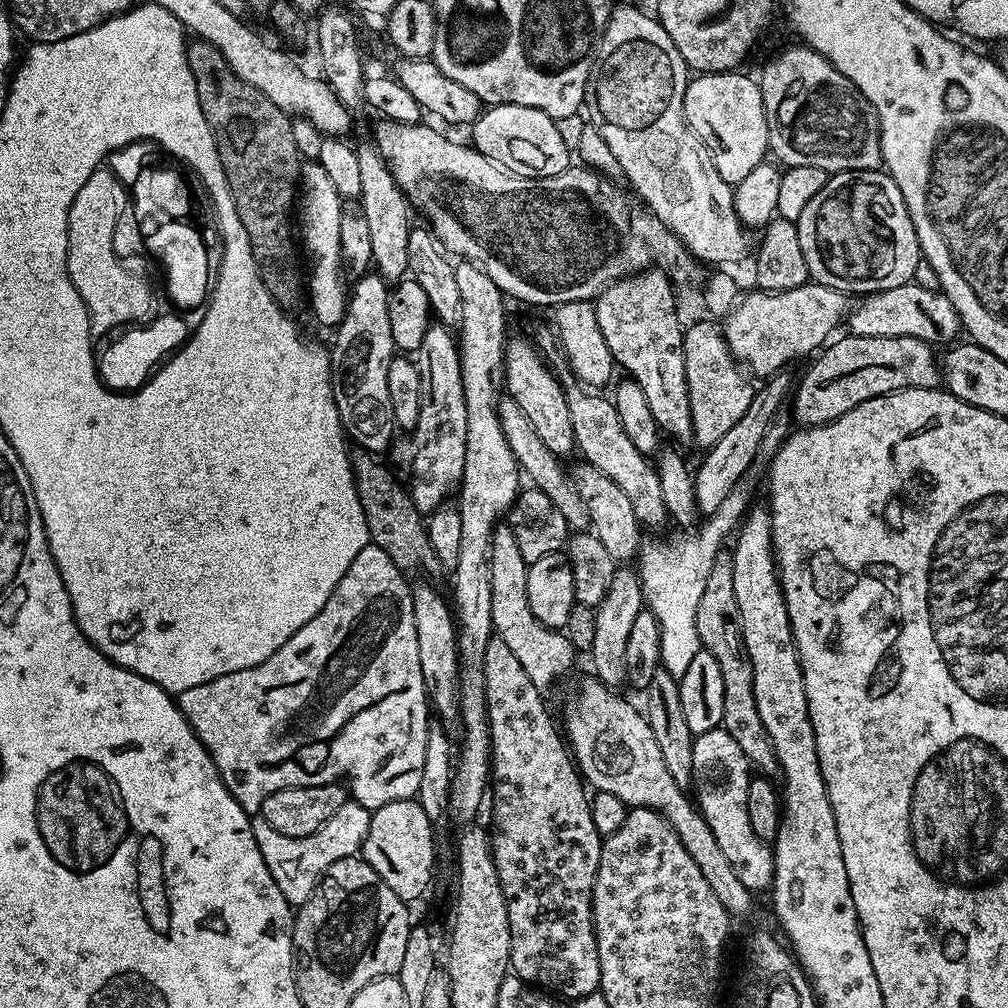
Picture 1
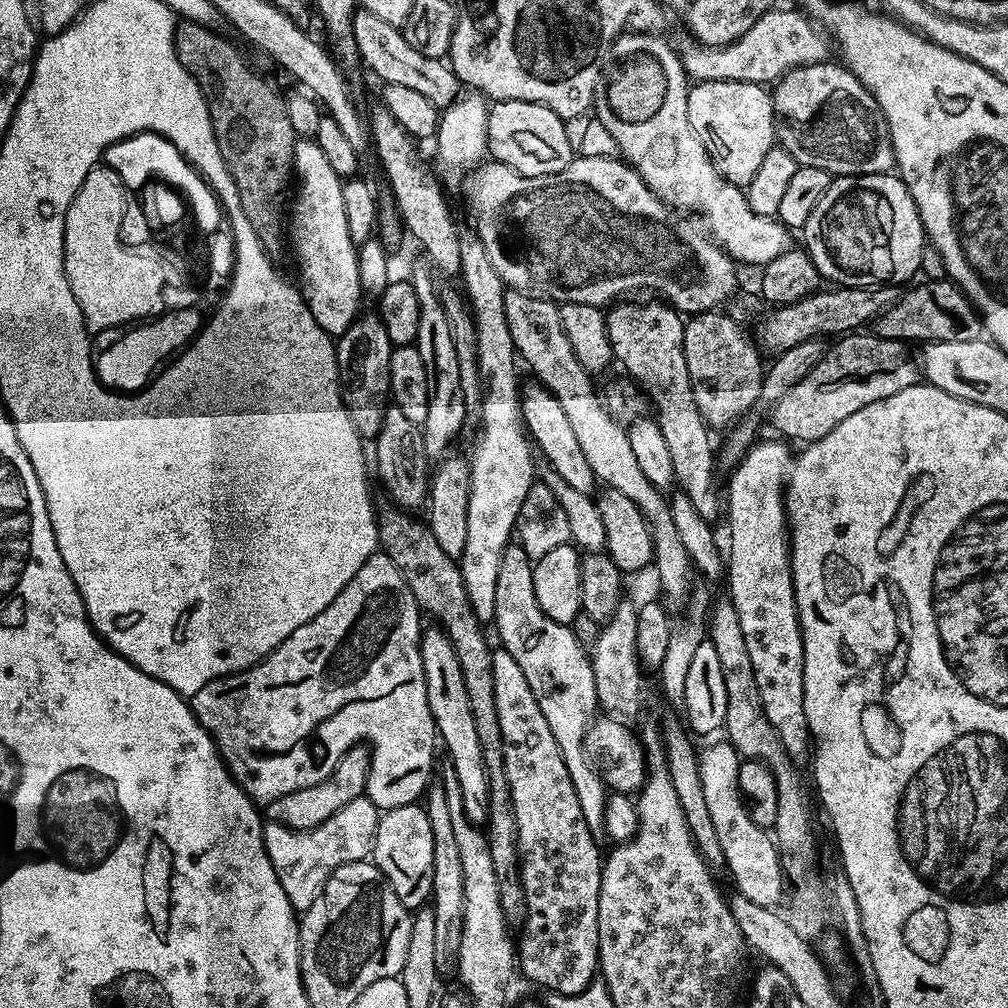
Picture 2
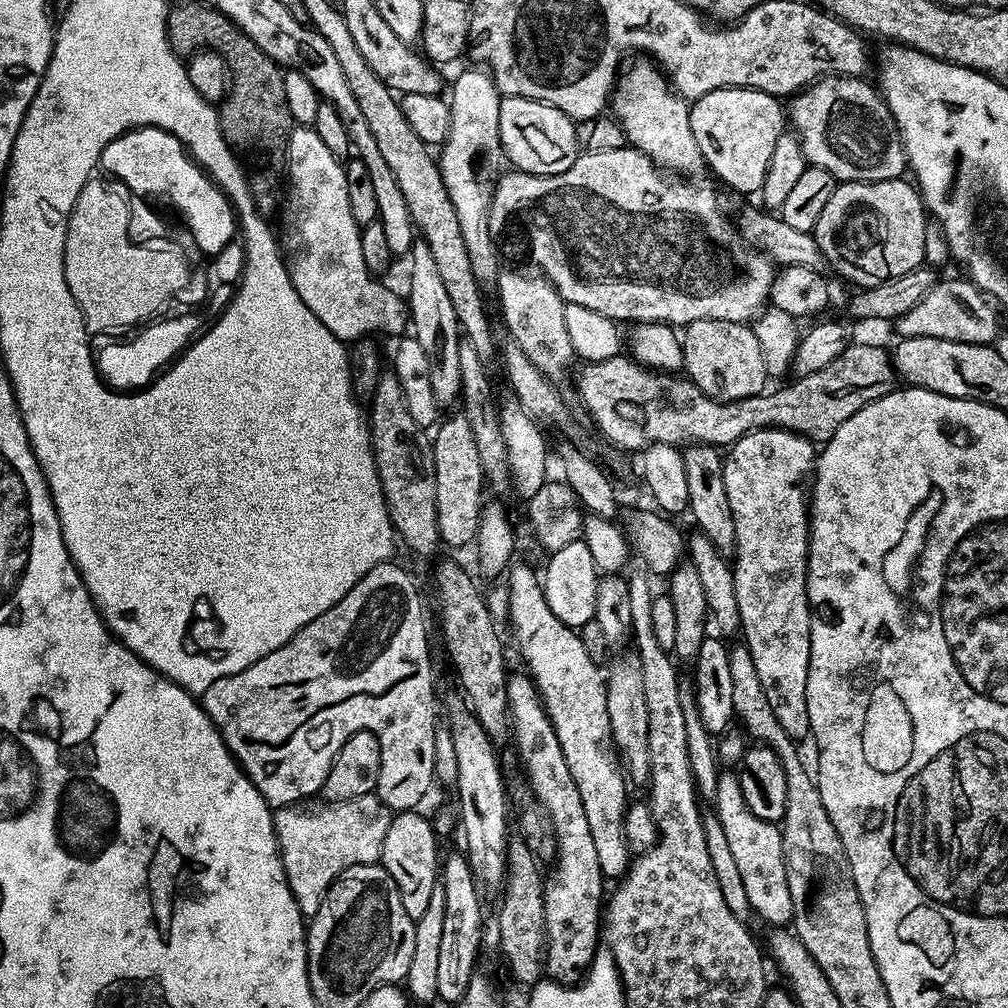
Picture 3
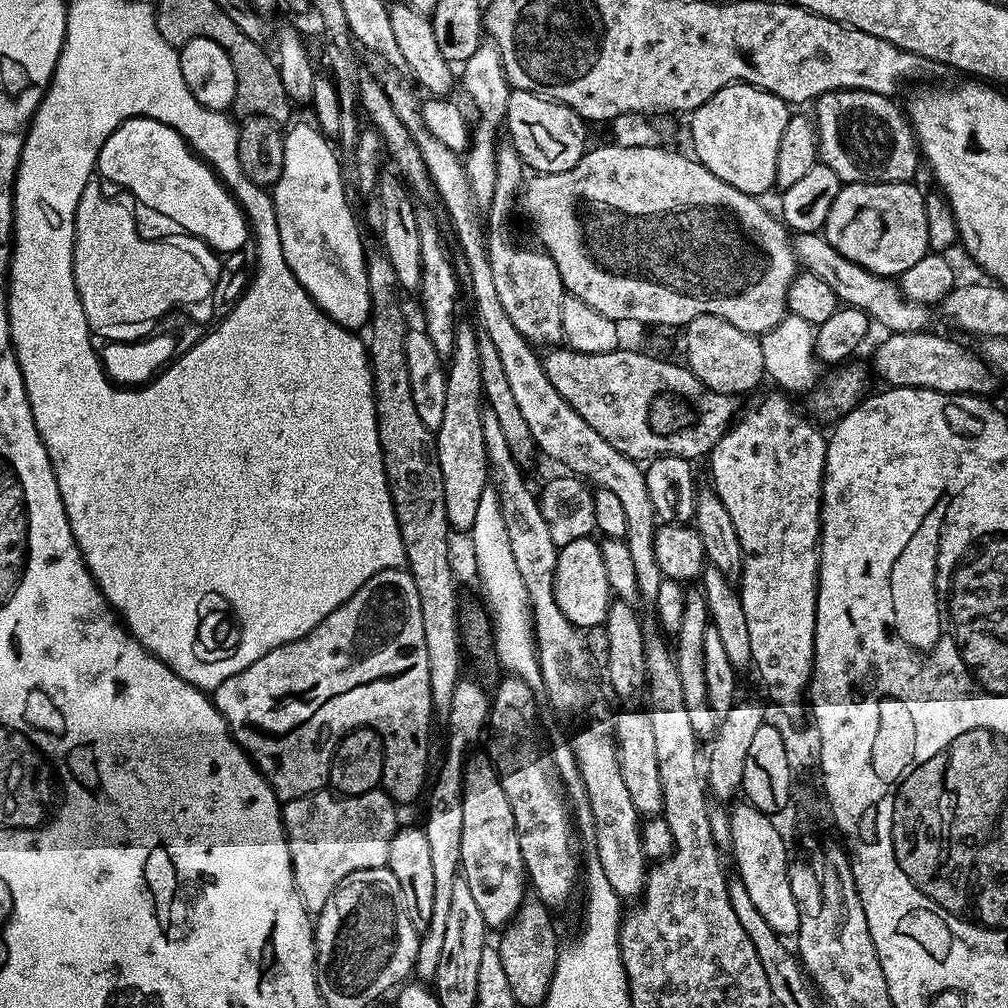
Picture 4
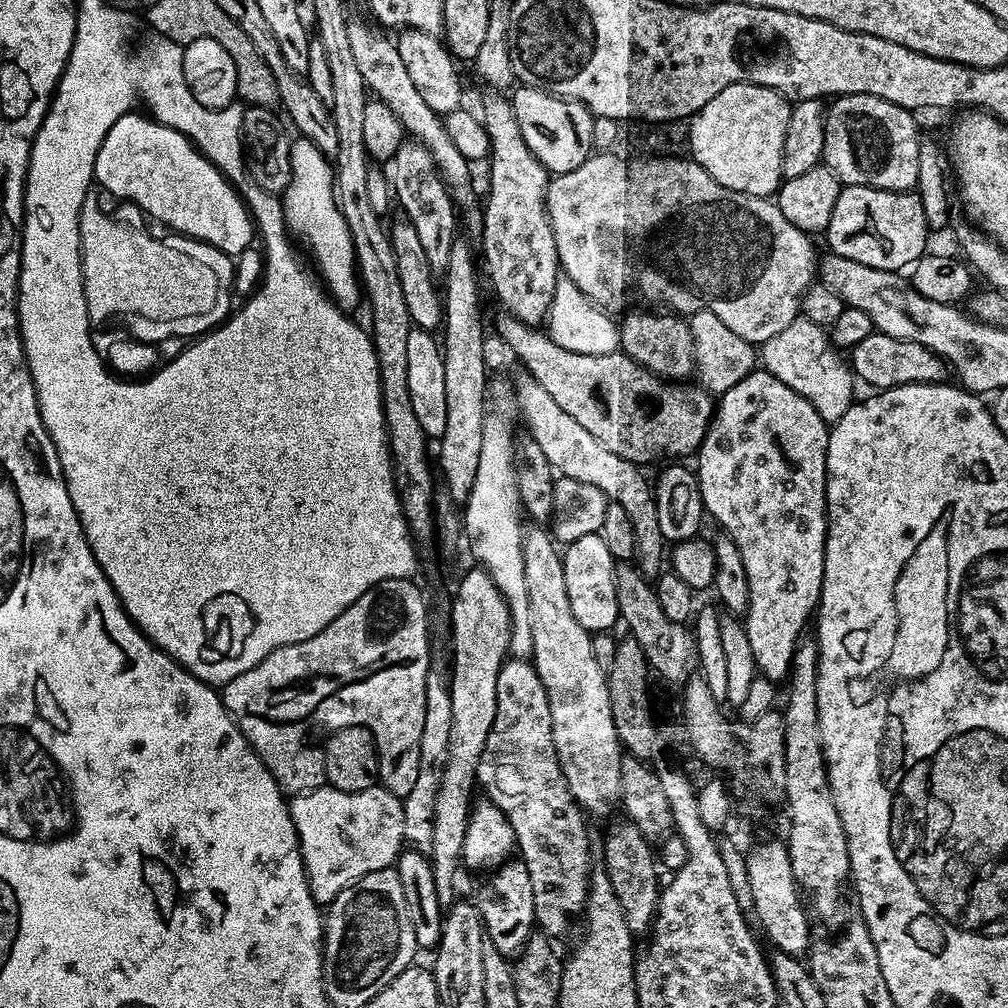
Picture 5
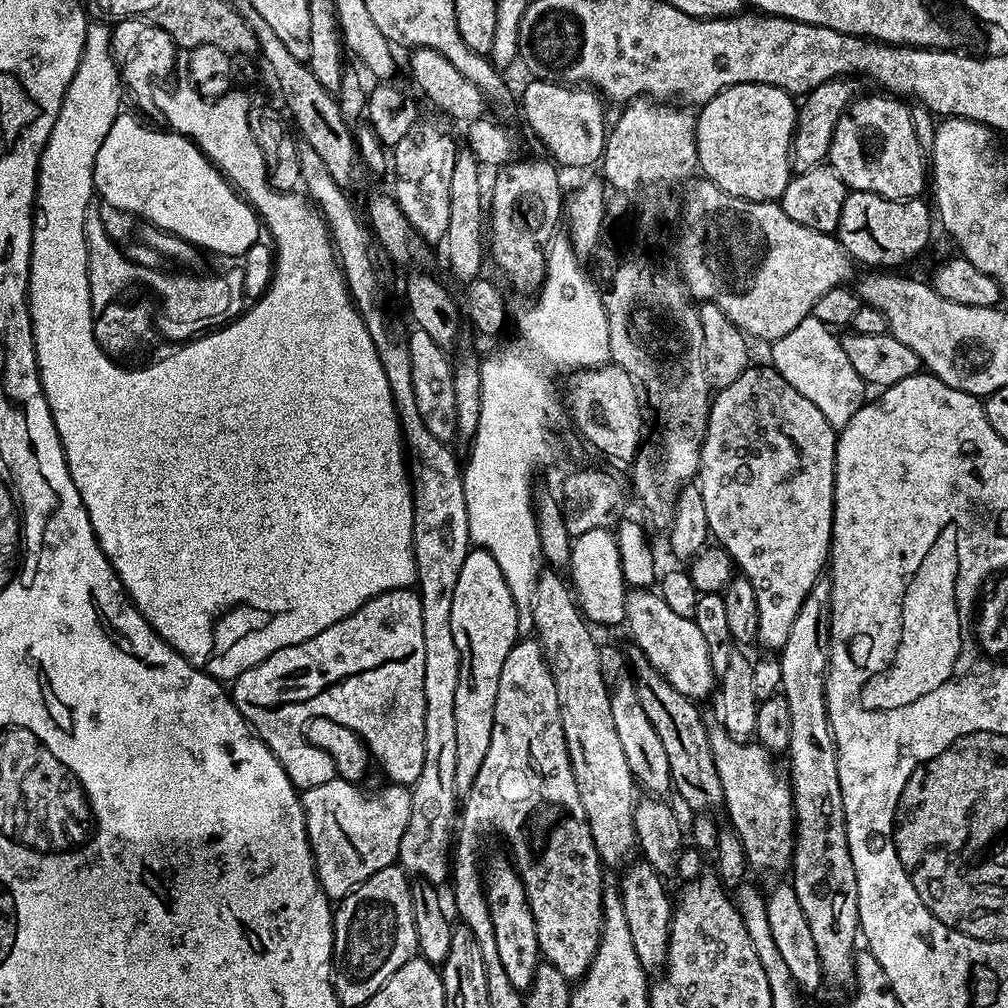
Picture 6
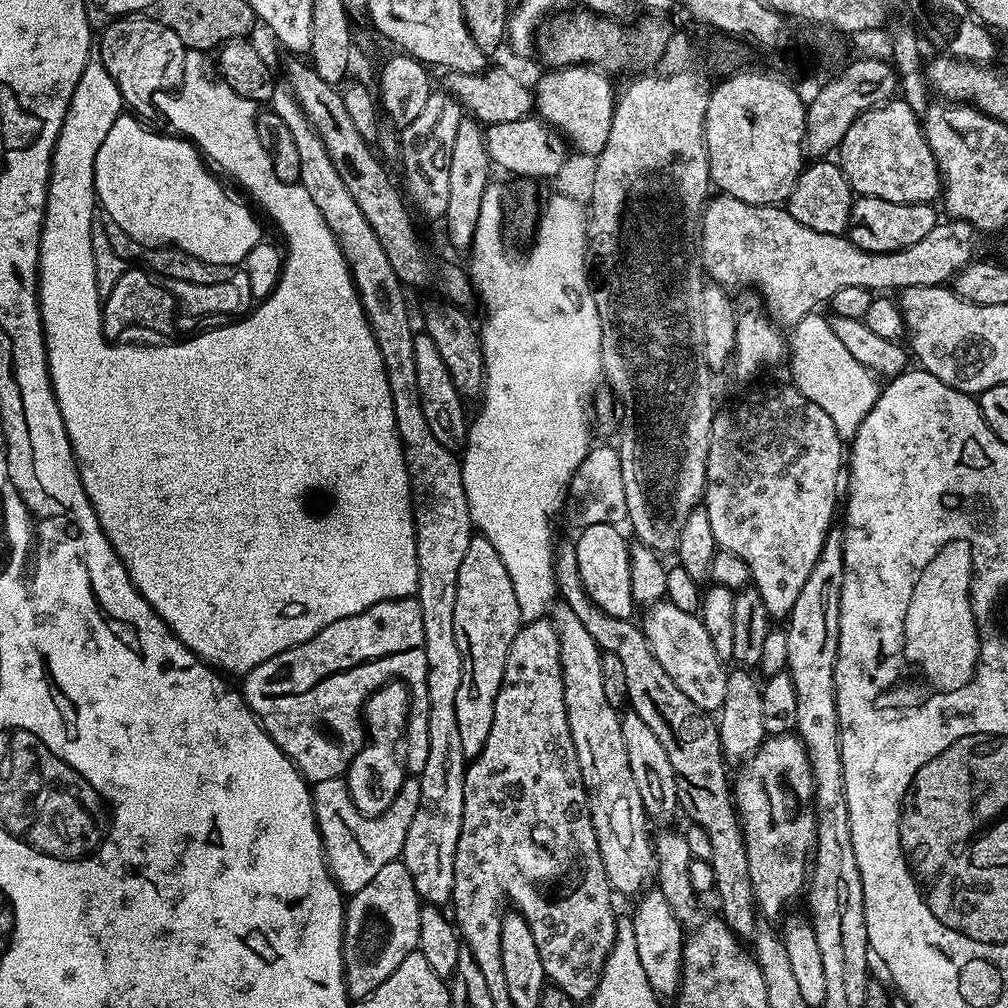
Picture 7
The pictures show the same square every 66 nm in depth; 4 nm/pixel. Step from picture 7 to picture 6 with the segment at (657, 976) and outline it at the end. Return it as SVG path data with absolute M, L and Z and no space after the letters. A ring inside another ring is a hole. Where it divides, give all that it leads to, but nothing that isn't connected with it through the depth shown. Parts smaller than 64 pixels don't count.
M637 859L637 864L631 864L623 869L624 877L618 880L622 910L626 910L626 923L630 929L630 939L634 941L638 962L645 972L656 974L668 962L668 939L674 900L671 895L668 897L668 892L664 889L665 877L659 876L644 859Z

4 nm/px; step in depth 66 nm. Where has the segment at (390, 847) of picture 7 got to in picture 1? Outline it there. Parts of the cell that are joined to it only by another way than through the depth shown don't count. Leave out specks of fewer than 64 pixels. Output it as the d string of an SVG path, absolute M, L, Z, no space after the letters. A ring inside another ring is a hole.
M348 798L344 805L335 811L325 825L309 837L290 838L278 833L269 822L261 818L253 819L254 842L258 842L258 850L262 854L262 862L266 862L266 870L270 870L270 878L278 882L278 890L282 890L282 898L293 906L306 903L312 891L319 886L324 871L334 862L342 862L342 858L357 855L364 847L366 830L370 830L372 812L357 800Z

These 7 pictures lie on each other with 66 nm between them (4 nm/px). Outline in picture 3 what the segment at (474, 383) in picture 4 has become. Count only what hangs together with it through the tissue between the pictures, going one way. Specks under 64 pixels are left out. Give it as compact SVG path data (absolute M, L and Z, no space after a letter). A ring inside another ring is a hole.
M464 415L448 416L439 421L431 437L434 450L434 482L438 501L438 534L441 545L464 548L473 543L478 534L480 513L486 503L486 479L482 458L478 458L478 445L474 443L474 430Z

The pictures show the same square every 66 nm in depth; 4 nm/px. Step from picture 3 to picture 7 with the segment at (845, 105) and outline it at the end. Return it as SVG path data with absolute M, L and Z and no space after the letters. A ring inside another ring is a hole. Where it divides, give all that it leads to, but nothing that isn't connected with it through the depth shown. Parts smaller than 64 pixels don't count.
M893 98L878 108L871 108L853 122L850 130L846 130L846 138L842 138L840 143L838 163L856 196L882 198L886 202L899 204L932 204L935 196L937 199L942 192L940 171L924 136L921 117L916 116L908 103L899 98Z

